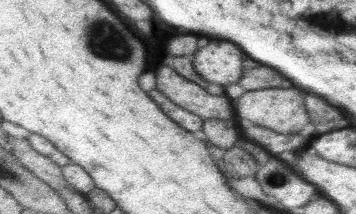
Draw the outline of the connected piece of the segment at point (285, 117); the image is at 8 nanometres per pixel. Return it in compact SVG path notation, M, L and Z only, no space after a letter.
M269 87L259 91L247 91L237 101L233 101L233 107L235 107L235 119L247 119L257 127L265 127L281 135L297 135L309 123L307 109L303 105L303 93L299 89Z

